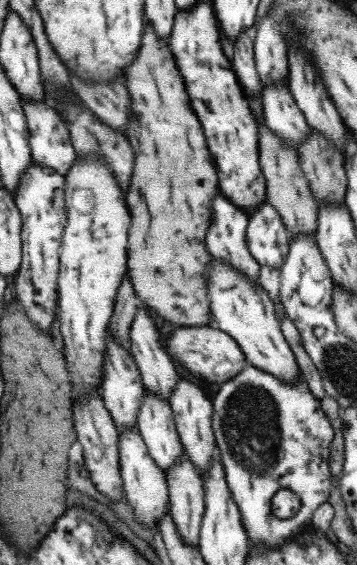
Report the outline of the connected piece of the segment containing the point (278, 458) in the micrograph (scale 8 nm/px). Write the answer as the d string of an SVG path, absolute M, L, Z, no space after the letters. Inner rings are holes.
M246 365L242 371L227 381L220 383L213 399L215 414L212 417L213 431L218 445L218 458L223 462L226 472L230 498L240 512L240 522L250 540L247 548L274 548L288 538L294 538L309 527L314 510L326 502L331 491L330 472L328 471L328 447L334 431L330 421L320 410L320 400L308 390L306 380L299 372L296 382L284 382L259 368ZM288 489L298 497L298 512L280 519L272 514L270 499L276 491Z

